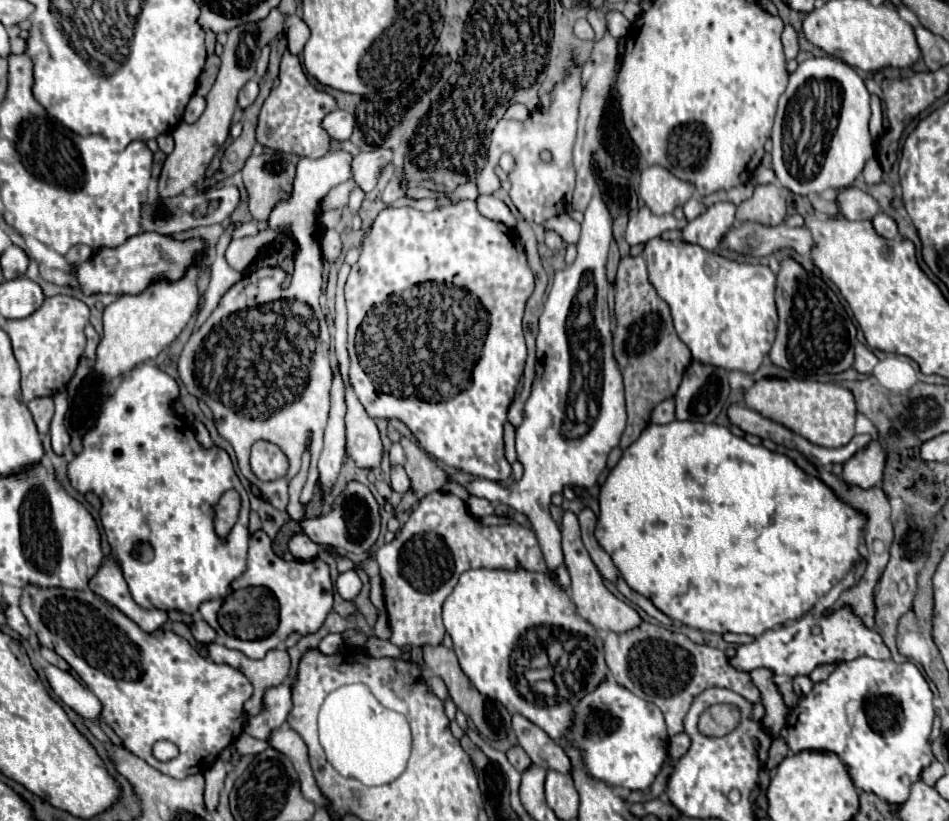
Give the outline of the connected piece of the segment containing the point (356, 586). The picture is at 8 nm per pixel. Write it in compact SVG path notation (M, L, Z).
M348 570L338 576L336 588L344 600L354 600L362 588L362 580L358 578L358 574L354 570Z

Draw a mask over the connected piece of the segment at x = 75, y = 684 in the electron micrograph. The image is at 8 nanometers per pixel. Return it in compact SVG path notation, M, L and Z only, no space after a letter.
M52 664L44 666L44 674L48 678L50 688L56 692L56 696L68 704L76 714L96 722L100 718L100 702L90 690L86 690L70 672L64 672Z

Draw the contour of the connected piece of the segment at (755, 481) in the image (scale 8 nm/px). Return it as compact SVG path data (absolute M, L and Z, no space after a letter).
M674 420L662 426L646 426L640 438L622 452L622 458L610 470L606 482L600 488L600 516L594 536L600 546L612 556L614 566L624 576L628 586L638 594L650 598L652 604L666 616L702 632L734 632L760 636L774 626L780 626L810 612L816 600L826 594L856 564L856 560L860 558L858 544L862 538L862 522L866 522L864 514L858 514L856 510L850 510L850 506L846 506L844 502L838 502L838 498L834 498L834 492L822 480L804 474L788 456L770 452L764 446L754 446L744 438L734 436L726 426Z

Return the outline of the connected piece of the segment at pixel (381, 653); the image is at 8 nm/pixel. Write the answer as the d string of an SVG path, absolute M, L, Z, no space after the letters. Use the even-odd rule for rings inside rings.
M370 636L370 640L366 642L364 648L374 658L384 658L384 656L388 656L388 658L400 658L400 654L402 654L400 648L394 646L390 640L380 640L376 636Z

